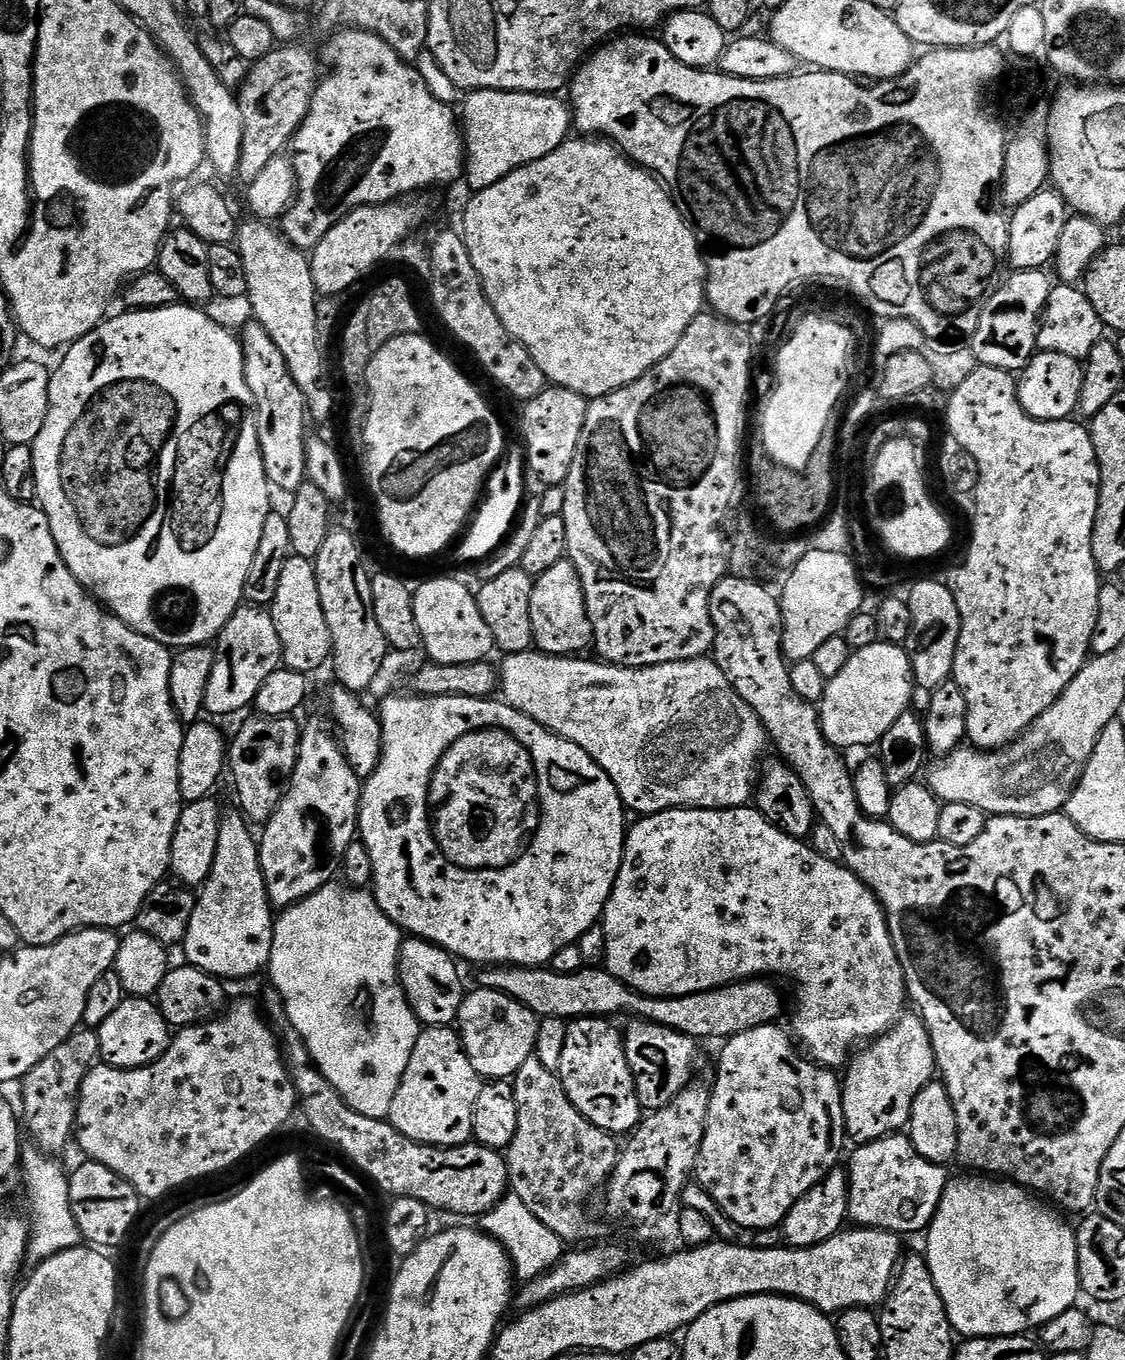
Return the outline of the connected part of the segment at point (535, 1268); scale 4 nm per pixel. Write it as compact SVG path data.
M505 1194L487 1214L479 1217L478 1224L504 1247L508 1259L512 1261L515 1275L519 1279L521 1276L521 1281L524 1282L538 1278L553 1268L566 1251L566 1245L558 1238L558 1234L554 1234L554 1230L547 1226L542 1226L542 1222L538 1222L538 1218L534 1218L534 1214L530 1214L530 1209L522 1203L522 1198L511 1194Z

